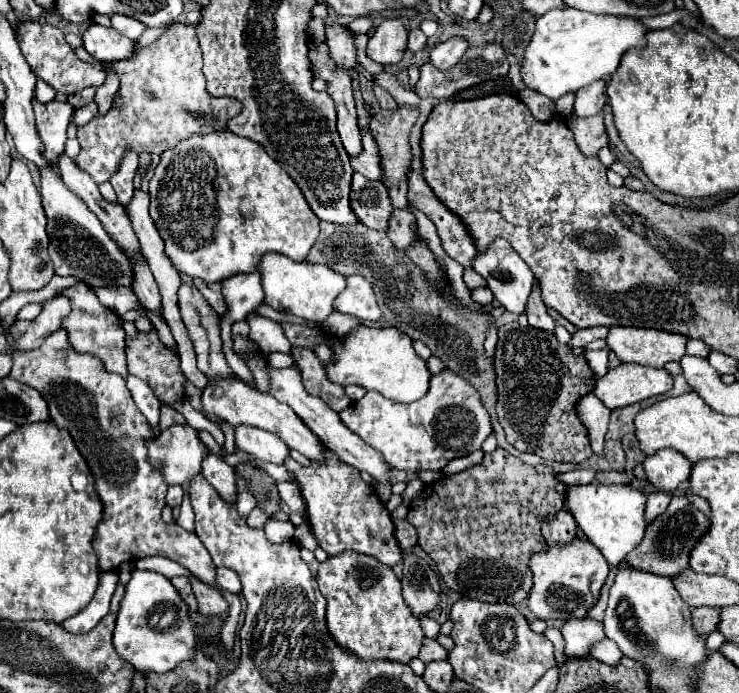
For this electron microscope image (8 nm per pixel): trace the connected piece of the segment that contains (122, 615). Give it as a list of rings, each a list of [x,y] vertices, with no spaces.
[[[134,570],[126,584],[124,600],[116,616],[114,648],[120,658],[130,662],[138,672],[168,672],[178,662],[190,660],[198,646],[198,634],[188,618],[188,606],[182,602],[170,580],[158,572]]]

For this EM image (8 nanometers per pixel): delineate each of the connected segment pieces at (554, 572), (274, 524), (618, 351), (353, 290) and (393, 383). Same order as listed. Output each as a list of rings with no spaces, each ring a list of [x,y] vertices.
[[[576,536],[576,542],[568,542],[568,546],[546,546],[546,550],[532,554],[530,570],[534,574],[534,586],[528,596],[528,606],[538,618],[546,620],[546,618],[564,618],[566,614],[562,610],[556,612],[552,610],[552,606],[548,606],[548,596],[552,594],[550,592],[552,588],[566,588],[568,592],[574,592],[580,598],[580,606],[578,612],[570,612],[570,614],[574,614],[574,618],[584,618],[586,610],[590,610],[600,598],[600,588],[608,578],[610,566],[604,554],[600,554],[600,550],[592,546],[592,542],[588,542],[582,536]]]
[[[270,518],[264,526],[264,534],[270,542],[288,542],[294,536],[294,524]]]
[[[612,326],[608,330],[608,348],[620,362],[634,362],[652,368],[664,368],[666,362],[680,360],[688,338],[652,328]]]
[[[362,274],[348,276],[348,286],[336,298],[334,308],[338,312],[348,312],[360,320],[380,320],[382,318],[372,284]]]
[[[360,326],[358,330],[352,330],[346,336],[338,337],[324,333],[326,338],[334,340],[334,364],[326,366],[328,378],[340,386],[348,386],[348,384],[356,384],[362,386],[366,390],[376,390],[380,394],[384,394],[386,398],[392,398],[396,402],[416,402],[420,400],[426,392],[428,392],[428,380],[432,378],[430,370],[426,368],[426,362],[416,354],[414,350],[414,342],[400,330],[396,328],[366,328]]]

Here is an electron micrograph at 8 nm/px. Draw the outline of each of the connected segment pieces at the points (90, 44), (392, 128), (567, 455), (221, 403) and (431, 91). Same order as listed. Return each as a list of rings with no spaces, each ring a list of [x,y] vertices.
[[[92,24],[84,34],[84,48],[100,62],[118,62],[132,58],[138,50],[138,42],[124,38],[114,28]]]
[[[398,106],[394,110],[382,110],[380,114],[372,116],[370,130],[372,136],[378,142],[382,168],[386,174],[384,184],[390,190],[392,206],[394,208],[406,208],[406,194],[408,194],[408,172],[412,170],[412,150],[410,150],[410,130],[418,120],[418,108],[412,106]]]
[[[510,322],[498,328],[498,344],[494,352],[494,368],[496,368],[496,384],[498,384],[498,404],[496,414],[506,432],[506,440],[518,448],[520,452],[538,454],[544,460],[558,462],[584,462],[590,458],[592,448],[588,442],[588,432],[576,416],[576,400],[594,388],[594,372],[590,370],[584,354],[576,356],[568,346],[558,344],[554,334],[546,330],[536,330],[532,326],[520,326],[518,322]]]
[[[232,378],[230,382],[222,380],[218,384],[208,384],[206,392],[202,392],[202,412],[214,414],[232,426],[246,424],[246,426],[256,426],[256,428],[268,430],[268,432],[276,434],[278,438],[282,438],[292,450],[298,450],[312,462],[324,462],[324,458],[326,458],[328,450],[324,450],[324,446],[320,446],[320,440],[312,434],[312,430],[308,430],[308,426],[304,426],[304,422],[300,422],[300,418],[294,414],[292,408],[278,402],[270,394],[262,394],[258,390],[248,388],[240,378]]]
[[[482,44],[482,46],[470,46],[464,54],[464,58],[452,66],[452,70],[436,70],[436,66],[432,66],[432,62],[426,62],[420,68],[420,80],[414,86],[414,92],[420,98],[450,98],[454,94],[458,94],[464,88],[470,88],[474,84],[498,78],[498,76],[506,76],[508,74],[508,60],[504,56],[504,50],[500,44]]]

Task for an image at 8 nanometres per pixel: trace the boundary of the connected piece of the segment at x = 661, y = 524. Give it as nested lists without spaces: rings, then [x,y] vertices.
[[[676,494],[666,512],[660,514],[660,518],[656,518],[652,524],[648,524],[644,540],[624,558],[624,564],[650,574],[674,576],[688,568],[688,554],[694,548],[696,540],[706,532],[706,528],[708,518],[700,510],[696,510],[684,494]]]

